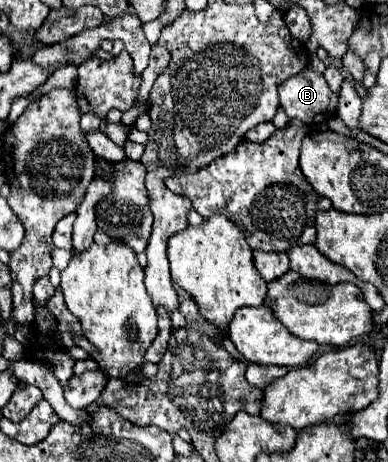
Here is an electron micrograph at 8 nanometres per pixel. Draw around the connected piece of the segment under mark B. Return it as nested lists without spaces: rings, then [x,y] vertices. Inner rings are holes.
[[[306,68],[288,82],[278,86],[280,106],[288,118],[298,118],[306,124],[320,124],[336,116],[338,96],[328,88],[322,74]]]

